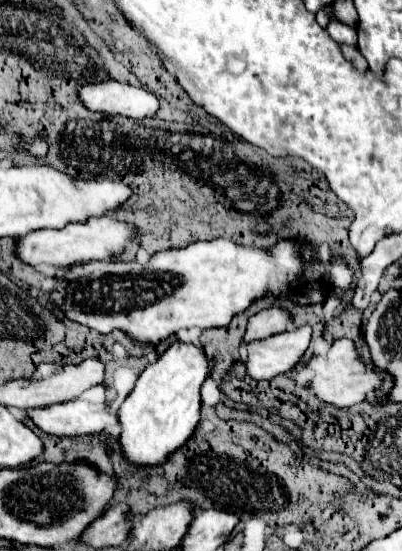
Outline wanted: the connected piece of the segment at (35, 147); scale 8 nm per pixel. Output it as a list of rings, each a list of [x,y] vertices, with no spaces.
[[[43,140],[25,142],[25,144],[23,144],[23,148],[25,148],[31,156],[37,156],[37,158],[41,158],[41,156],[45,156],[45,154],[47,154],[47,144],[45,144]]]

